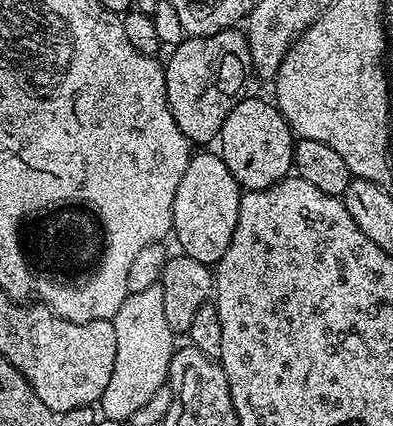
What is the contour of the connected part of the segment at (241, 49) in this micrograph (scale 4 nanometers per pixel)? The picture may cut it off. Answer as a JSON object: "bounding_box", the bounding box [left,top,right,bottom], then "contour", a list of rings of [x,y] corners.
{"bounding_box":[165,29,252,145],"contour":[[[232,29],[202,36],[198,40],[199,47],[195,47],[196,40],[184,38],[182,44],[170,52],[171,56],[165,59],[165,89],[167,90],[167,104],[173,113],[173,121],[177,129],[192,145],[207,145],[210,141],[218,140],[219,130],[225,117],[237,105],[244,94],[243,86],[247,83],[247,71],[252,70],[251,54],[247,44],[246,34],[242,30]]]}

